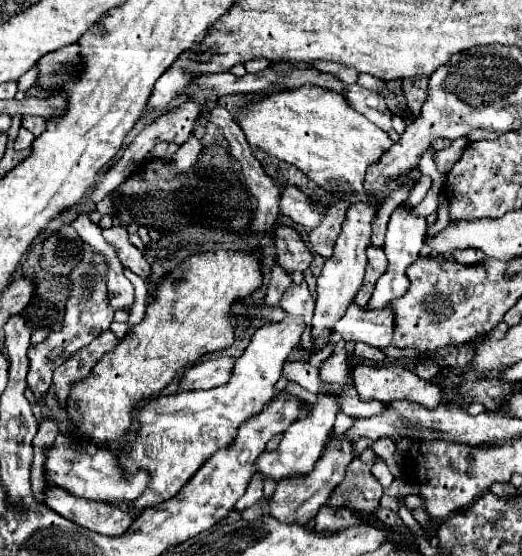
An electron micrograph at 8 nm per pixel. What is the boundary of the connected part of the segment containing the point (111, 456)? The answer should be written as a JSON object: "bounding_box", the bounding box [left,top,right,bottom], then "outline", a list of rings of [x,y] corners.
{"bounding_box":[46,435,152,503],"outline":[[[58,435],[56,443],[46,449],[46,477],[50,483],[68,489],[76,497],[92,499],[92,501],[106,501],[106,503],[120,503],[120,501],[136,501],[144,489],[148,487],[152,475],[144,469],[134,473],[126,473],[120,465],[120,457],[114,449],[96,449],[88,451],[80,445],[68,441],[64,435]]]}

